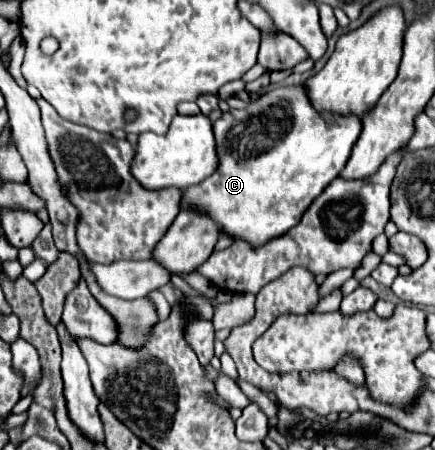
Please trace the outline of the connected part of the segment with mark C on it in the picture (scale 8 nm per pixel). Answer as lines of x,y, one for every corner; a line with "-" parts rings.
295,84
261,94
247,106
247,110
223,112
223,116
213,124
213,130
219,168
201,184
187,188
181,206
209,214
223,224
223,232
233,238
241,238
253,246
263,246
297,226
311,202
341,174
361,134
361,118
353,114
339,116
331,112
317,112
309,102
305,86

